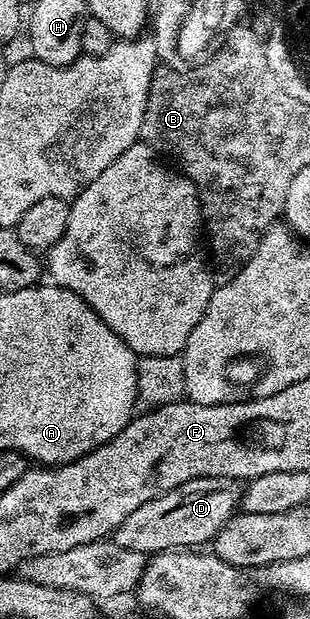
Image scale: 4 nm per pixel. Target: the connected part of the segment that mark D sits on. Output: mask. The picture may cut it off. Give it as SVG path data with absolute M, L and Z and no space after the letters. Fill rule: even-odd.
M199 477L193 481L182 483L182 487L174 487L174 491L163 493L161 497L155 497L134 515L130 515L112 532L110 540L123 549L133 549L145 555L155 555L169 551L188 551L193 547L204 547L207 543L215 542L216 537L222 531L222 527L228 523L231 517L235 517L241 508L244 499L244 485L234 477Z

